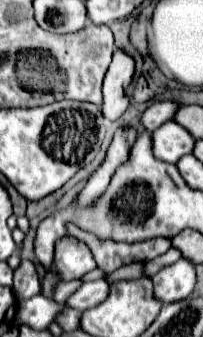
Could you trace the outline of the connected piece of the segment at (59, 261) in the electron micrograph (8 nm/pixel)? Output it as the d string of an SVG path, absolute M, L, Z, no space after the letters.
M62 237L54 247L54 263L42 279L42 295L52 299L54 289L62 281L72 281L96 269L96 261L86 243L74 237Z

